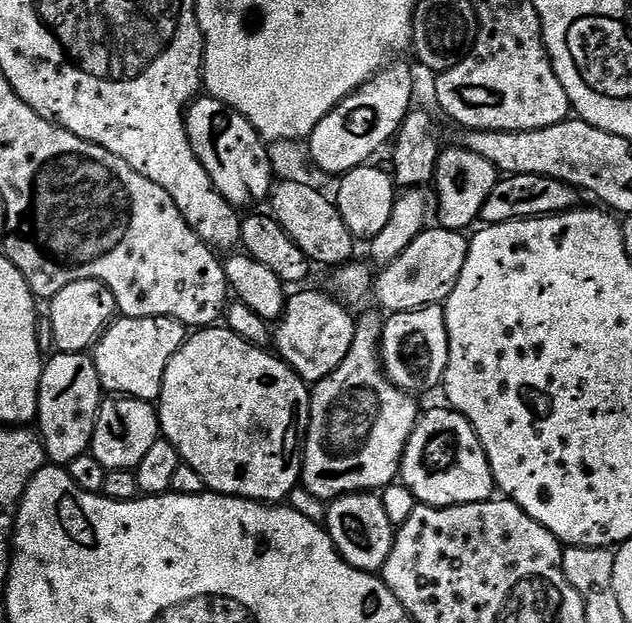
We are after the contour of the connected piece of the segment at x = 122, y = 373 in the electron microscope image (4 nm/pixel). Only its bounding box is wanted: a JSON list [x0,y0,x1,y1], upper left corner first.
[92,316,187,402]

